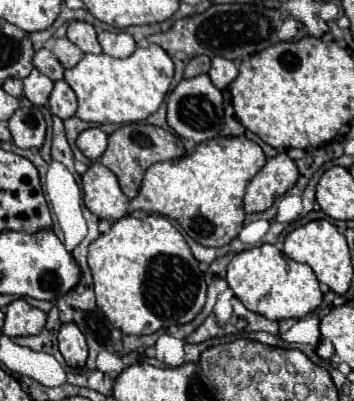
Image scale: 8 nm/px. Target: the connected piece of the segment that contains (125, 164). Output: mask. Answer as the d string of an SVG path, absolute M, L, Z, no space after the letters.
M131 123L131 125L121 125L115 133L109 135L109 145L107 145L107 151L101 155L101 163L115 173L123 193L129 199L133 199L139 191L139 185L141 185L141 181L137 181L137 179L141 179L143 173L153 163L177 159L183 153L185 153L185 147L183 147L183 141L181 141L179 135L169 133L169 131L165 131L161 127L155 127L155 125Z

